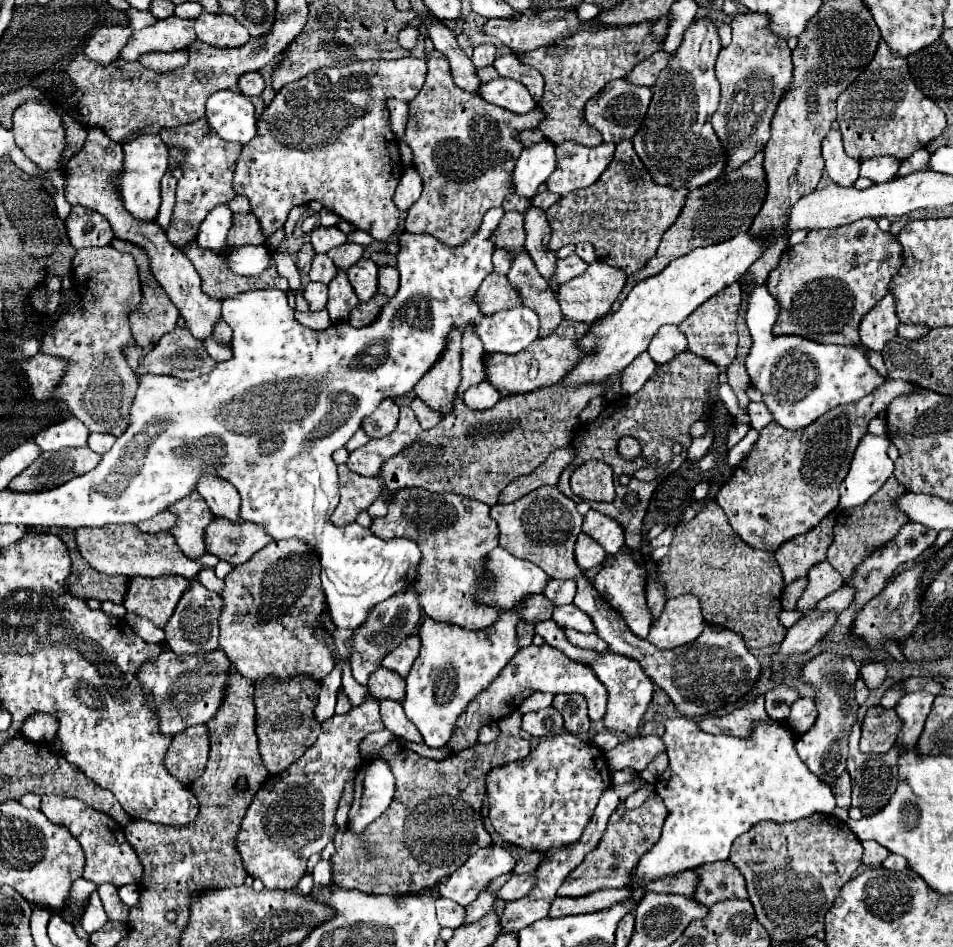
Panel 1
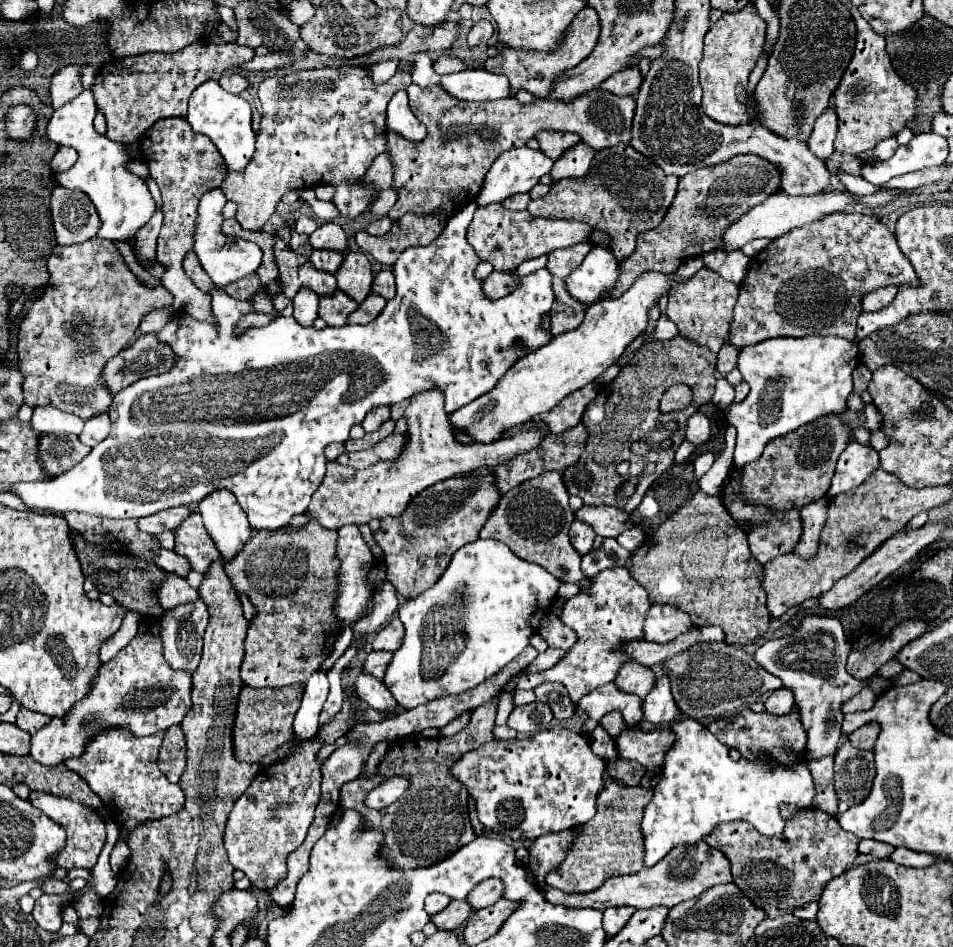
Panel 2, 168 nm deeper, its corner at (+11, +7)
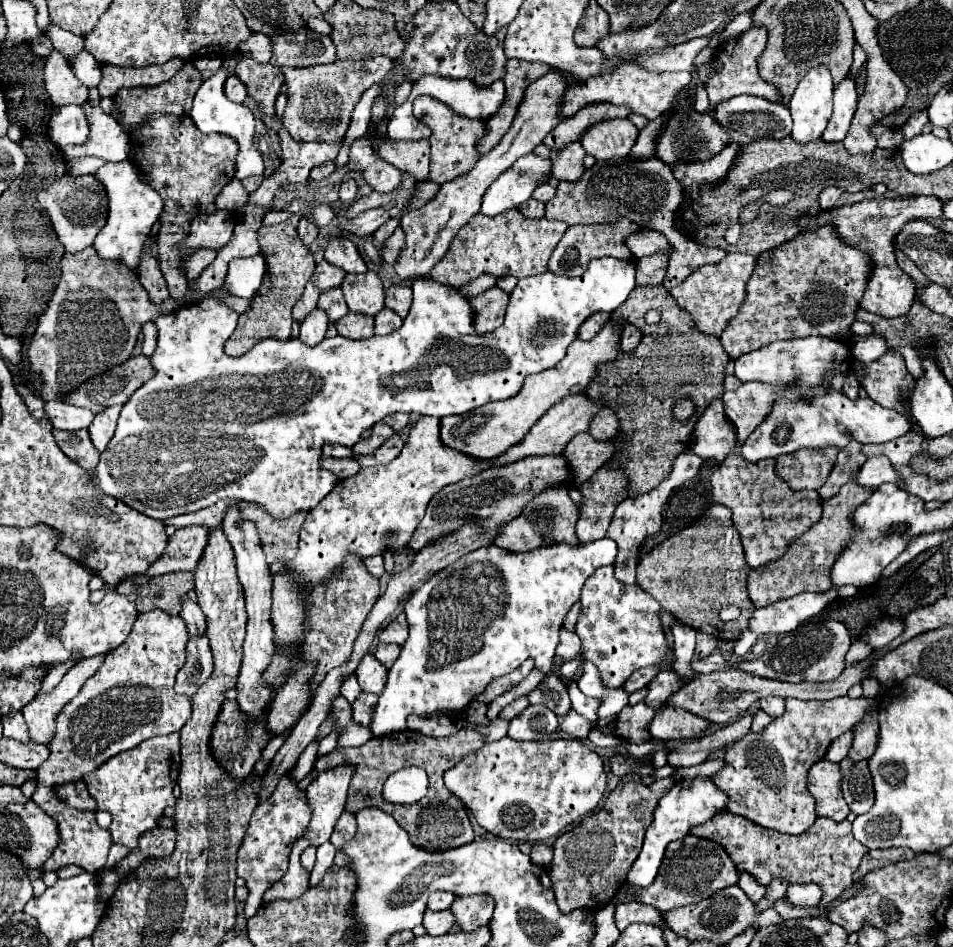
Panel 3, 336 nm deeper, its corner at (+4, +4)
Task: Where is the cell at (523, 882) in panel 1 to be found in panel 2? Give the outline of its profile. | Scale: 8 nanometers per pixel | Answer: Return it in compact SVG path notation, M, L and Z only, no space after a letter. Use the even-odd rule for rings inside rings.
M485 879L467 895L467 901L473 905L473 909L483 909L497 903L503 897L503 889L501 879Z

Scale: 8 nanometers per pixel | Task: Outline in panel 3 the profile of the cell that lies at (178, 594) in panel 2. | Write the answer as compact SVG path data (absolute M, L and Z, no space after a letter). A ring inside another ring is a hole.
M188 596L182 598L182 612L180 616L184 618L186 622L186 630L188 630L188 636L194 638L194 636L202 636L206 632L206 618L204 618L204 612L200 610L200 606L190 600Z

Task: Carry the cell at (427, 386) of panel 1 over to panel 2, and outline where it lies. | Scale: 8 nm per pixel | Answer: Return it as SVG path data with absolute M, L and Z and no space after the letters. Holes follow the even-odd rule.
M433 387L433 391L421 391L421 395L413 397L405 411L405 419L409 423L409 445L399 455L399 459L381 461L361 471L339 465L337 461L327 461L327 475L321 487L315 491L307 509L313 519L317 519L327 529L339 529L347 523L361 525L369 523L373 517L383 519L385 515L399 515L407 507L407 503L425 487L455 475L463 475L465 471L469 473L471 469L481 465L493 467L501 461L513 459L535 449L543 439L539 431L519 431L513 437L497 439L497 443L461 445L451 433L449 415L445 413L445 395L441 395L437 387Z

